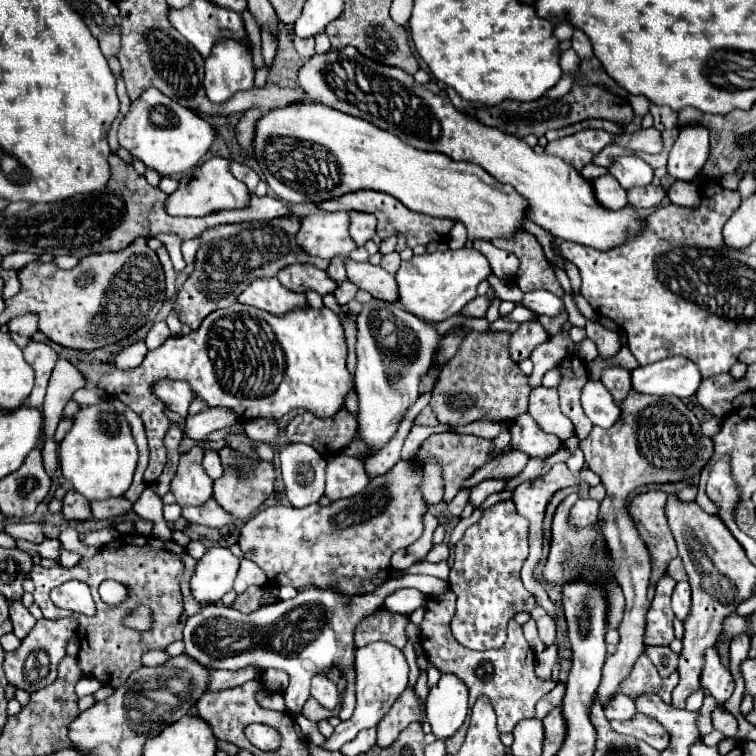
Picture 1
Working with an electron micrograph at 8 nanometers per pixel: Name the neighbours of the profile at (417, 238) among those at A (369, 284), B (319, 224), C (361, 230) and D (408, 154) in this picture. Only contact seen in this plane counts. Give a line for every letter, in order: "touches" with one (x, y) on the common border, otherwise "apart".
A: apart
B: touches (334, 212)
C: touches (372, 214)
D: touches (393, 197)

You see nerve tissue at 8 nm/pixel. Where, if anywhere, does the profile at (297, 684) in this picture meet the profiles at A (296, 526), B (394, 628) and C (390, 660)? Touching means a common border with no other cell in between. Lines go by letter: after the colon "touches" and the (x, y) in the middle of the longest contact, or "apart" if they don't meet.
A: touches (345, 592)
B: touches (359, 624)
C: touches (355, 686)

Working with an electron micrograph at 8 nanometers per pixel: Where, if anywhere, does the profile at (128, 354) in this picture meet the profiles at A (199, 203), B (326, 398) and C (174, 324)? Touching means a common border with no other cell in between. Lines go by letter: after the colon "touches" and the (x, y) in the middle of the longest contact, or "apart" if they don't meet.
A: apart
B: touches (134, 367)
C: apart

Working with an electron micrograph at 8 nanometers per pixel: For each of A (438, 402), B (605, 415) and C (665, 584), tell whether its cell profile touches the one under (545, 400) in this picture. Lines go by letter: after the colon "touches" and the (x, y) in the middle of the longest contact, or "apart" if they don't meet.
A: touches (528, 399)
B: apart
C: apart

